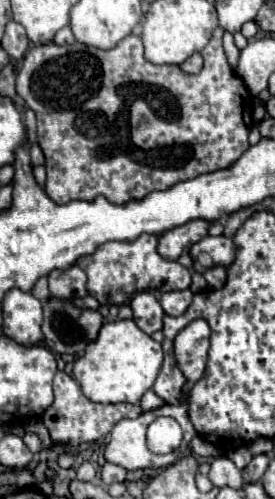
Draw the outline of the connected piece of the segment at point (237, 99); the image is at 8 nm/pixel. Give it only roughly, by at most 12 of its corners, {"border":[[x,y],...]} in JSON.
{"border":[[222,28],[200,74],[34,46],[46,194],[124,204],[232,166],[252,96]]}

